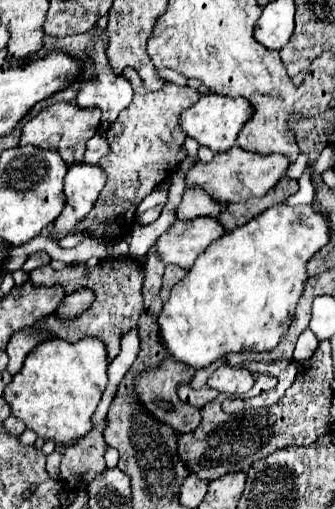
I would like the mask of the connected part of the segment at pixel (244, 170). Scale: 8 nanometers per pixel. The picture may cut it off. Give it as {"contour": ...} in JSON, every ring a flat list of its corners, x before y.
{"contour":[[234,146,228,152,214,154,208,164,196,162,186,174,186,186,200,186,206,194,214,196,214,200,222,200,222,204,242,202,250,196,264,196,286,174,286,166,288,158,280,154,260,156,256,152,246,152,240,146]]}

